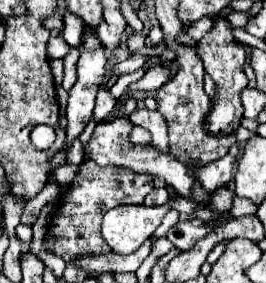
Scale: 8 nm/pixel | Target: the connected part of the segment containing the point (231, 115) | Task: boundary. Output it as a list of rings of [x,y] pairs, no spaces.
[[[218,18],[214,28],[196,44],[196,54],[204,62],[204,70],[212,76],[216,84],[216,96],[212,98],[212,112],[208,112],[208,132],[216,132],[216,136],[224,134],[234,134],[242,120],[242,102],[240,102],[240,92],[246,88],[248,78],[242,72],[242,66],[246,62],[246,48],[238,42],[234,42],[232,36],[232,26],[226,22],[226,18]]]

